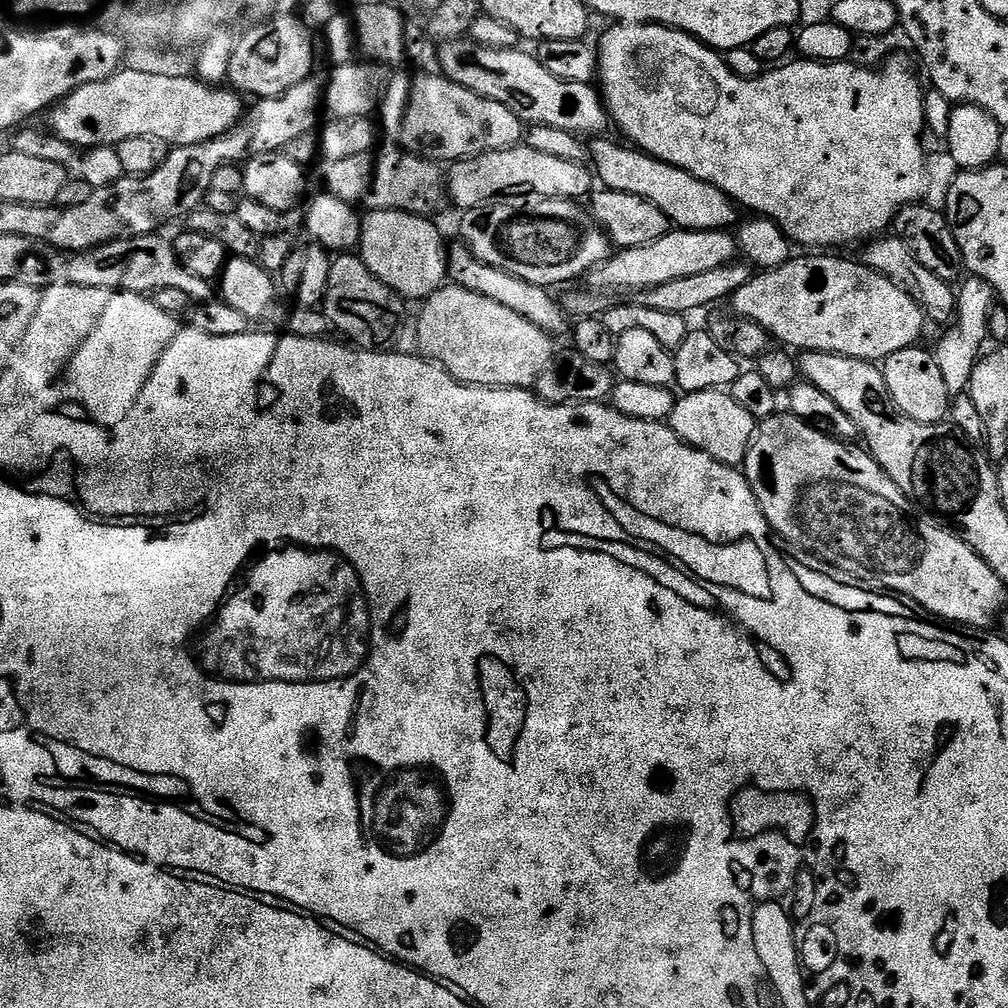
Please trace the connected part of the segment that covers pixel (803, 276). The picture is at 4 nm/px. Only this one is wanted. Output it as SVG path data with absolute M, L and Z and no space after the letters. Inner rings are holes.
M836 254L797 255L781 268L761 271L752 281L731 297L735 315L744 316L761 324L781 345L793 344L804 352L833 352L855 360L883 362L890 354L906 350L917 343L924 332L926 317L921 301L916 300L905 288L886 278L863 262L839 260Z

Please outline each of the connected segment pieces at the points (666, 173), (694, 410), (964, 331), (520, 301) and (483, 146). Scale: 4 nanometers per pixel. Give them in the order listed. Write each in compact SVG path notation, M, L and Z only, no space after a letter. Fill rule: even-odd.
M596 138L591 141L590 154L594 160L597 159L597 164L594 166L598 171L599 183L605 189L634 194L638 198L646 198L654 202L666 213L669 221L680 230L715 232L731 229L733 227L731 224L737 223L738 205L722 190L694 178L694 174L678 166L662 162L657 156L650 156L647 152L640 151L636 146L627 148L616 140L604 139L608 138Z
M715 388L701 392L689 392L677 401L670 421L671 428L692 448L710 454L719 464L740 466L748 459L748 451L758 435L758 422L750 410L738 406L731 391Z
M968 278L960 286L957 297L958 322L953 323L945 331L949 332L941 338L940 345L935 345L934 348L938 358L938 366L942 366L942 374L945 375L946 384L953 394L964 394L969 391L972 375L982 356L980 347L983 346L984 339L986 341L989 339L988 324L992 320L993 312L998 307L998 297L995 289L984 280Z
M459 243L451 245L448 254L450 276L459 287L474 290L474 294L482 294L482 298L491 298L493 302L502 302L502 306L514 310L514 314L522 314L522 318L534 322L541 330L553 337L559 338L567 330L568 320L570 321L569 313L559 299L555 300L552 297L553 293L549 289L540 284L526 282L514 274L503 272L486 262L482 262L467 243Z
M428 70L417 71L420 72L417 76L393 75L384 91L378 116L384 119L384 128L393 145L433 162L459 162L483 156L485 152L517 147L525 139L525 121L515 107L503 100L480 96L443 74L431 76L424 71Z

